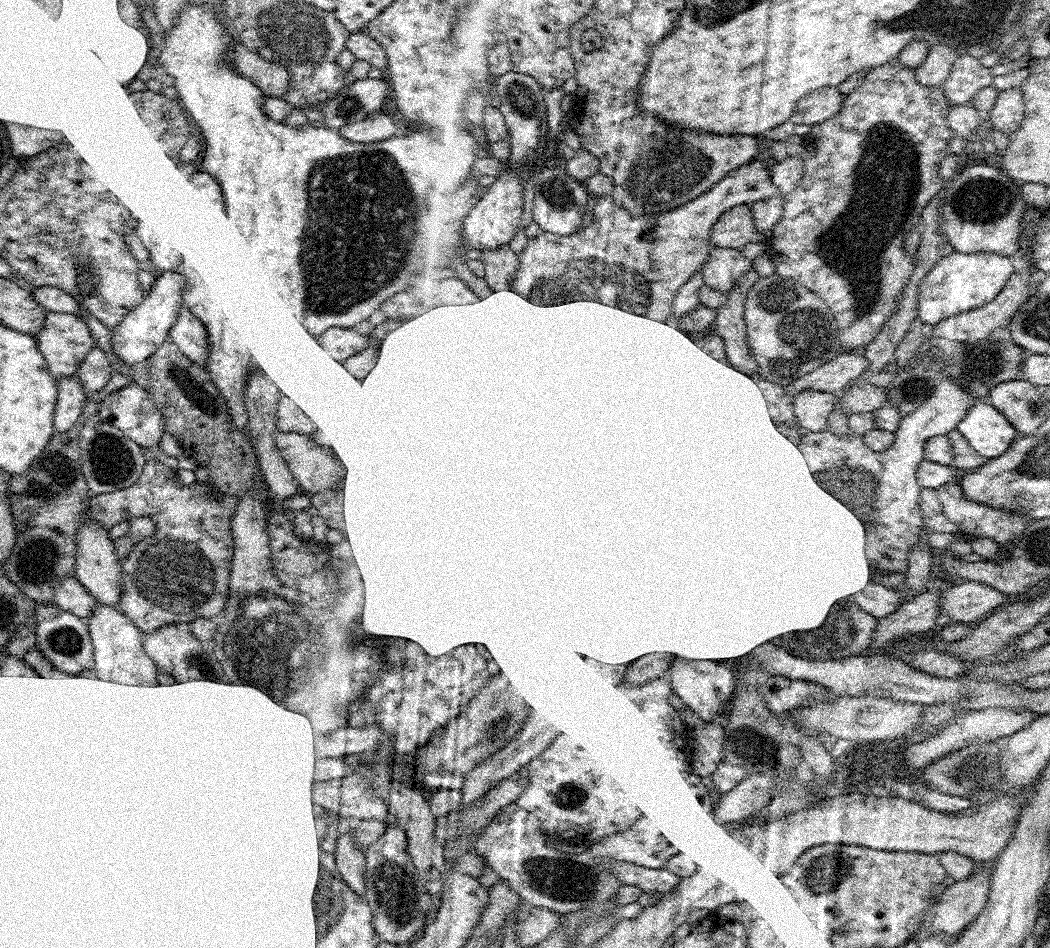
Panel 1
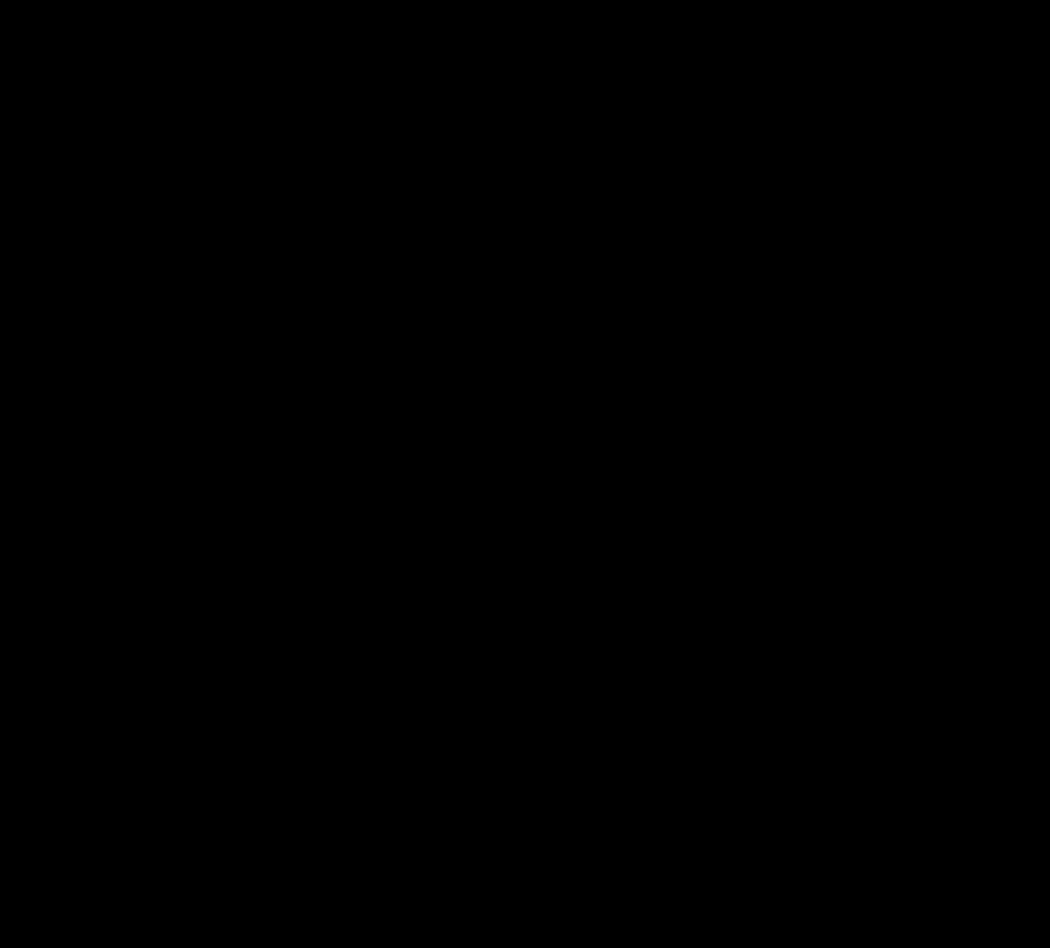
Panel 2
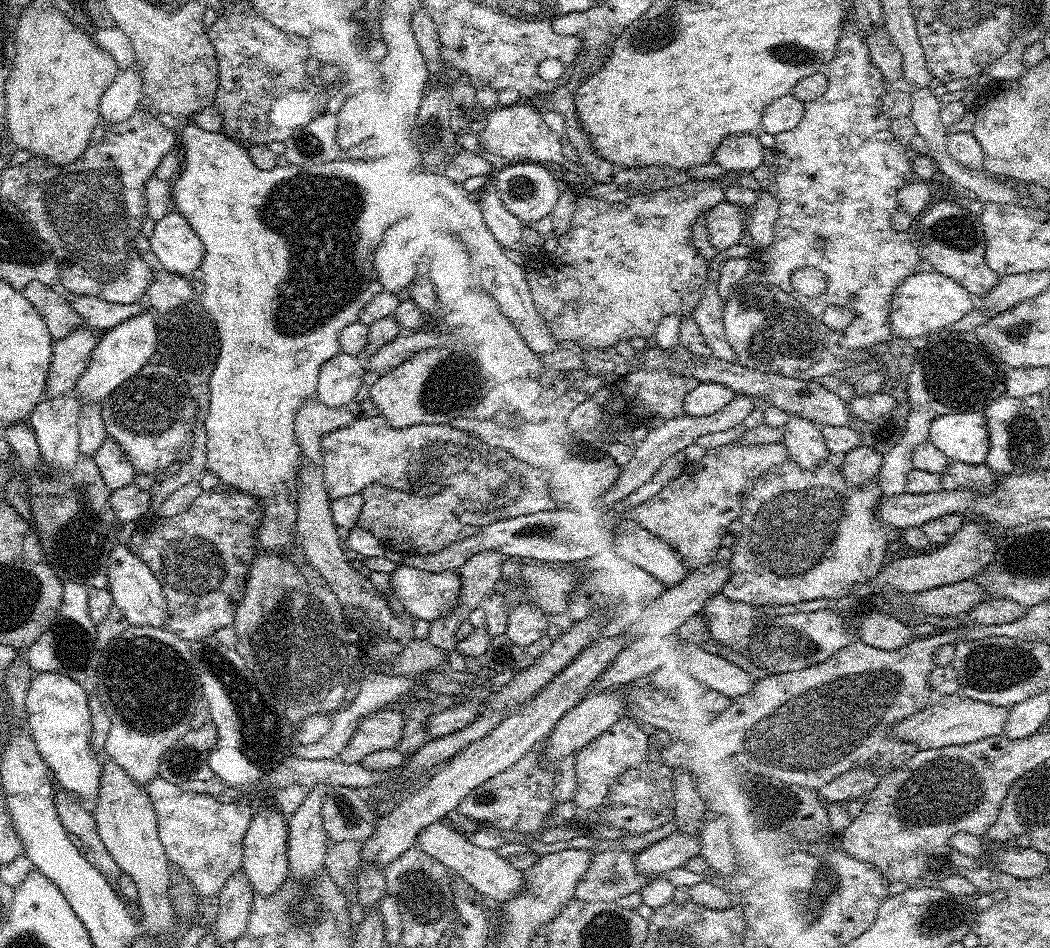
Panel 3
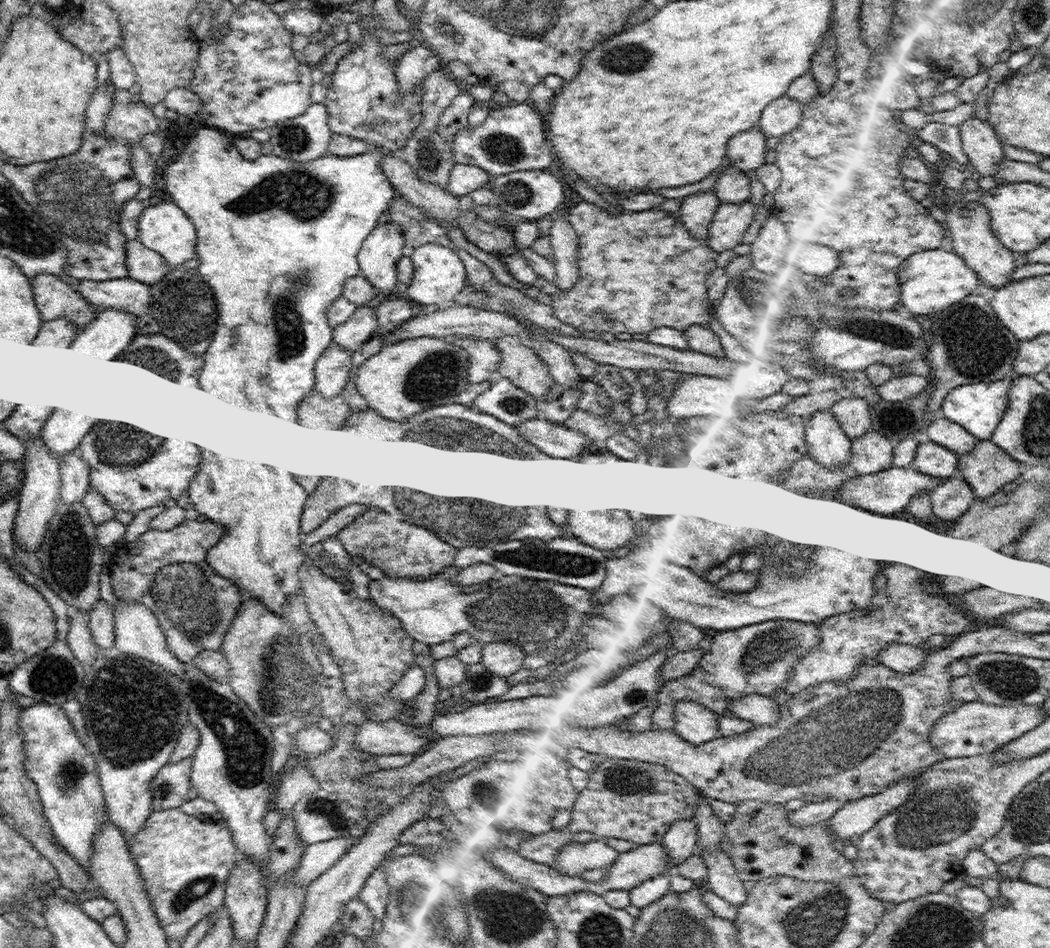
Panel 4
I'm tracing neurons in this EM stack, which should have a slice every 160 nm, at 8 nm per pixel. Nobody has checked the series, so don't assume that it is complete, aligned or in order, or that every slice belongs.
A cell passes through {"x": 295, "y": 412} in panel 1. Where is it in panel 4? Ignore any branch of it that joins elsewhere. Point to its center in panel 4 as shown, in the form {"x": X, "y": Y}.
{"x": 319, "y": 417}

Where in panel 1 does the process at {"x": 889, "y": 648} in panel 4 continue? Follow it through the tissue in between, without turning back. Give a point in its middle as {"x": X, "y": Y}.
{"x": 871, "y": 597}

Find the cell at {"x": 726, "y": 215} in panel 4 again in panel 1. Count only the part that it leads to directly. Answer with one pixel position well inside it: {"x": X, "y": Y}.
{"x": 734, "y": 229}

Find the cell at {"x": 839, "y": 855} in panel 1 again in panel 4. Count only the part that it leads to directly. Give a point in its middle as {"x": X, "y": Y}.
{"x": 790, "y": 925}

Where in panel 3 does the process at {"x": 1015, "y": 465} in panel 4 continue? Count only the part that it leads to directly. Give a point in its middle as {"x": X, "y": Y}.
{"x": 958, "y": 477}

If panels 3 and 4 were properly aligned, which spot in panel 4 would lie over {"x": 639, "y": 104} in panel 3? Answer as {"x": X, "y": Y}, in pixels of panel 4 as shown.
{"x": 640, "y": 118}

